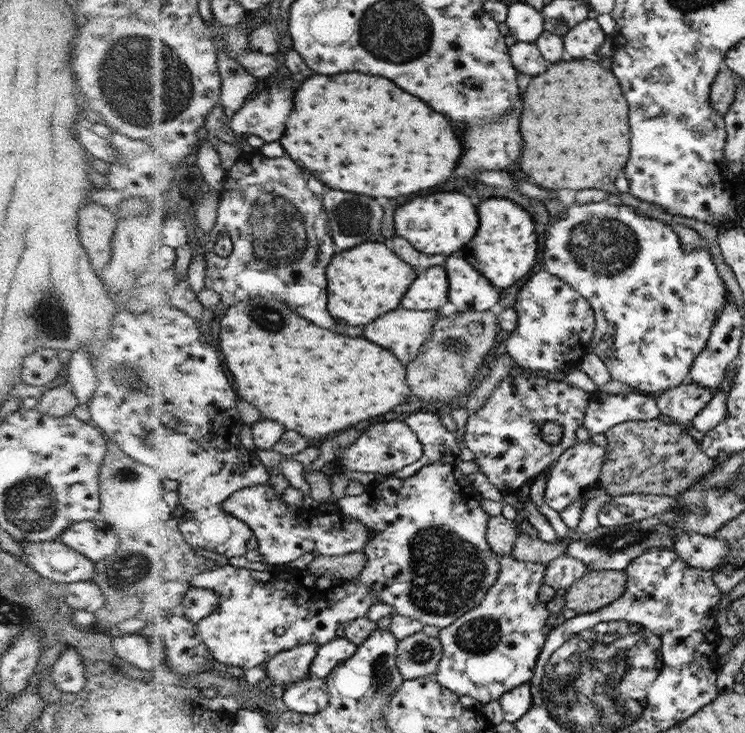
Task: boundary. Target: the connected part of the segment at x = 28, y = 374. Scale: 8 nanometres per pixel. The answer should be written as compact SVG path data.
M50 348L39 349L24 357L22 378L24 384L44 386L60 372L59 352Z

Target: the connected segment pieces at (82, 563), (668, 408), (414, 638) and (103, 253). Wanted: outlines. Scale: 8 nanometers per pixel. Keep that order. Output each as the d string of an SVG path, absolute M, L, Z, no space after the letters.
M61 541L24 542L29 567L55 583L91 581L101 567Z
M687 380L676 388L662 391L657 400L657 407L662 414L670 416L676 423L690 424L710 402L712 396L705 386L698 386Z
M423 630L403 638L399 644L399 666L405 680L434 675L443 648L438 637L428 636Z
M89 203L78 211L78 232L92 268L100 274L111 259L112 239L118 218L108 212L108 208Z

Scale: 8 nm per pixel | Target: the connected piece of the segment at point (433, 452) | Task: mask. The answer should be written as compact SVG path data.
M419 411L411 414L405 422L415 431L419 441L423 443L423 456L411 465L394 472L392 476L404 479L418 472L420 467L433 462L456 463L460 461L460 449L454 433L442 426L438 414Z

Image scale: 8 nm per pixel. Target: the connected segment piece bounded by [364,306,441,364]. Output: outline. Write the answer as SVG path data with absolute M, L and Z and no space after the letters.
M403 306L366 326L366 338L388 346L403 363L418 356L433 333L434 321L441 316L436 311L406 310Z

